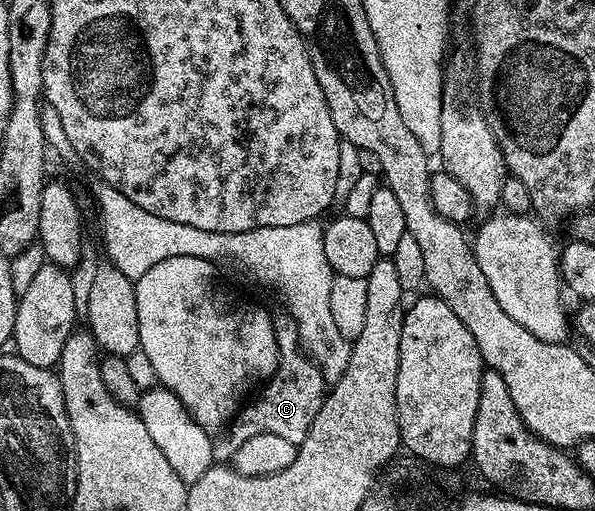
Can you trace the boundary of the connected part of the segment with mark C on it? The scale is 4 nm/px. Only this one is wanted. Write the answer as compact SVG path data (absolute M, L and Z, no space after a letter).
M281 313L280 316L277 314L272 324L280 354L276 372L263 384L262 390L255 398L245 402L237 410L226 430L212 439L212 457L217 464L227 464L244 441L249 441L250 437L259 434L274 434L283 440L300 444L310 433L310 425L314 425L314 417L318 417L318 409L322 409L324 404L326 380L316 362L300 346L298 325L287 313Z

